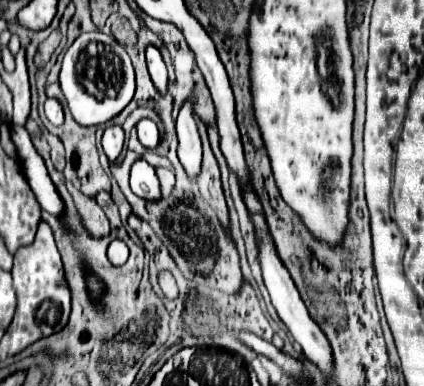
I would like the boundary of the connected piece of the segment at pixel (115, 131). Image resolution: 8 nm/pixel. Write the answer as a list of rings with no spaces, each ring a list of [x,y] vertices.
[[[109,126],[105,132],[103,132],[103,138],[101,138],[101,144],[103,144],[103,150],[107,154],[107,158],[111,162],[115,162],[123,150],[123,128],[121,126]]]

